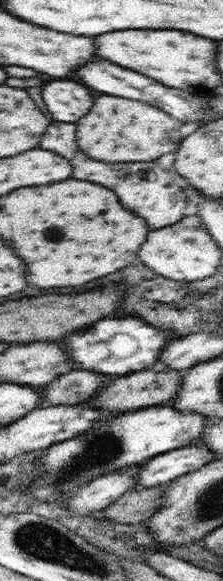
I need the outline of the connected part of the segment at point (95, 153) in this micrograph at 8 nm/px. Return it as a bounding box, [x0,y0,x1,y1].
[77,94,183,162]

